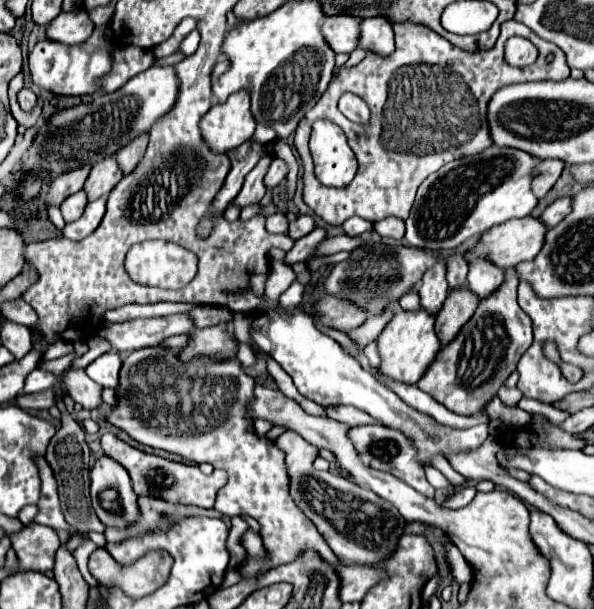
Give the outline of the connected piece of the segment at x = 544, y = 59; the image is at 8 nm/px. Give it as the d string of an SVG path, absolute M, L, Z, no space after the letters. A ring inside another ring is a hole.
M516 20L502 24L494 48L478 52L460 50L422 24L394 24L394 32L396 50L390 56L366 54L360 64L338 70L318 104L310 112L306 112L296 128L294 144L304 164L304 202L326 224L340 226L352 216L360 216L368 222L378 222L388 216L406 220L414 204L416 190L426 180L426 176L440 170L450 160L462 158L466 154L478 154L492 144L486 112L488 102L498 92L498 88L532 80L564 80L570 76L570 66L566 64L564 52L558 46L538 38ZM510 36L528 38L538 48L540 56L532 66L512 68L502 60L502 46ZM344 92L358 92L358 96L366 100L372 112L368 126L352 124L340 114L340 110L336 110L338 98ZM388 110L390 118L394 118L394 122L390 124L386 124L384 120ZM318 118L328 118L338 124L344 130L350 148L356 152L358 172L354 176L354 182L350 182L346 188L322 186L314 176L308 138L310 126ZM384 126L390 126L390 130L386 130Z

